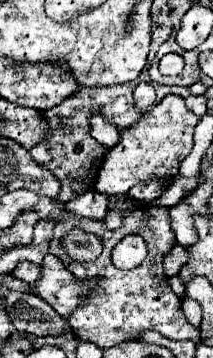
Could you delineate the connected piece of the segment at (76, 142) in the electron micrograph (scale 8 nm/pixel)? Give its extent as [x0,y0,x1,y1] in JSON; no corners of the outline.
[30,82,142,202]

